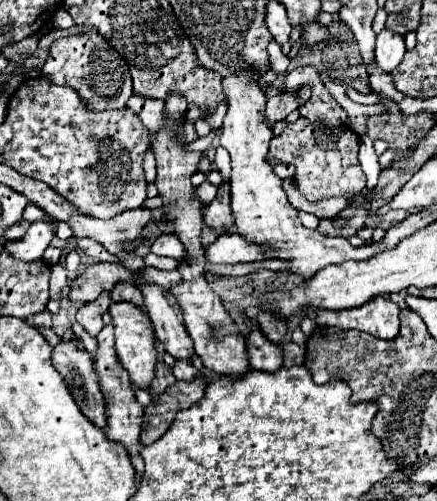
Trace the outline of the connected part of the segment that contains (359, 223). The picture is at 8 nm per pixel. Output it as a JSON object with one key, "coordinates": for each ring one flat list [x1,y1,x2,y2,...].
{"coordinates":[[347,207,339,217,335,219,323,219,319,223,319,231,325,235,333,237,351,237,355,235,361,227,365,227,365,219,369,213,363,207]]}

